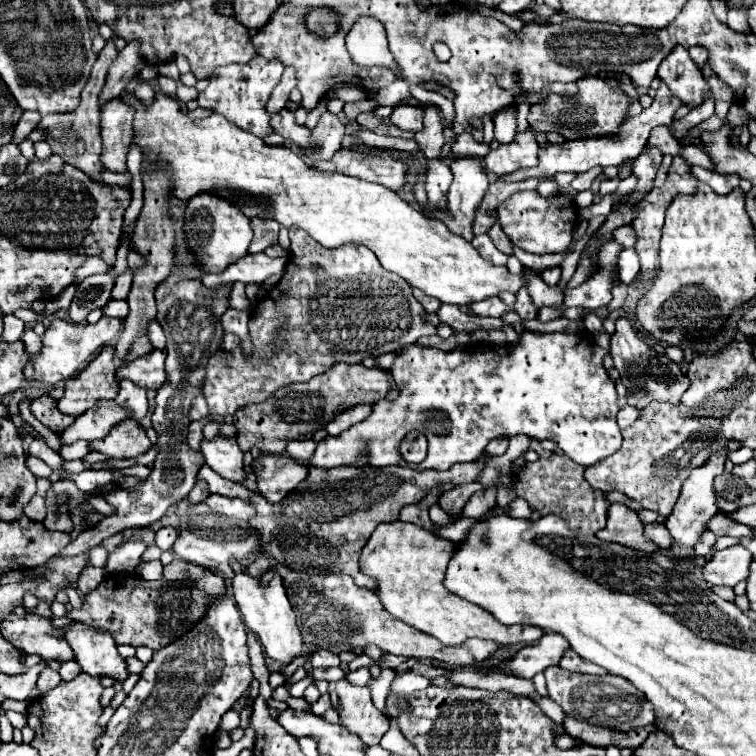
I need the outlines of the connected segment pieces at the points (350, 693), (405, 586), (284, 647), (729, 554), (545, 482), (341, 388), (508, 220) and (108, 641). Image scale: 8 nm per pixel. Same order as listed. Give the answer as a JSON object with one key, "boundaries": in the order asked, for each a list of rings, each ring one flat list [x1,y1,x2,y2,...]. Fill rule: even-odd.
{"boundaries":[[[343,678,335,684,335,692,339,696,339,716,341,716,339,722,341,722,341,726,345,726,349,732,357,734,365,744,379,744,381,736,389,730,389,720,381,710,377,710,373,706,369,686,355,686]],[[383,522,375,528,375,532,371,534,371,538,367,540,367,544,361,548,359,552,359,566,361,572,365,576,371,576,377,582,377,590,375,594,379,596,383,608,397,620,435,636,437,640,441,640,447,646,457,646,467,638,483,638,483,640,493,640,497,644,531,644,533,640,541,638,541,628,533,628,533,626,503,626,497,624,497,620,493,620,493,616,489,616,489,612,485,612,483,608,477,608,475,604,469,604,465,600,461,600,459,596,449,594,445,588,441,588,441,580,449,562,449,556,453,552,455,544,449,540,443,540,431,532,427,532,425,528,419,528,415,524,405,524,405,522]],[[231,560,231,566,235,570,235,578,231,582,233,598,243,614,243,622,247,624,247,628,251,632,257,634,257,638,261,640,261,646,265,648,265,654,271,660,277,660,281,664,289,664,291,660,295,660,303,652,303,638,301,638,301,632,297,626,295,612,287,600,283,580,279,576,273,576,271,582,267,586,263,586,257,578,245,574,245,568,241,564]],[[737,544,737,546,715,552,713,558,705,562,703,576,711,586,719,584,719,586,733,588,741,580,747,580,751,560,753,560,751,552,743,548,741,544]],[[553,456,553,458,539,458,537,462,529,462,525,470,521,472,521,478,515,482,515,490,519,496,523,496,533,510,539,510,545,514,557,514,563,520,569,522,573,528,581,528,585,536,597,534,601,528,605,528,607,508,609,502,603,498,601,490,595,490,585,482,583,478,583,466,573,464,567,456],[523,482,523,488,519,490,519,484]],[[333,364,329,372,311,378,303,384,289,384,279,388,269,402,251,403,234,415,237,442,243,452,250,451,255,444,265,454,283,454,289,440,305,440,313,432,325,428,329,418,359,404,377,402,387,396,391,374,379,368,365,368,363,364]],[[535,190,517,192,513,198,505,200,505,204,499,204,497,208,499,224,503,232,509,236,509,240,519,246,525,252,531,254,553,254,563,252,571,242,573,226,577,224,577,208,575,202,565,196,553,196,543,198]],[[73,620,63,628,65,640,73,648,75,662,91,676,113,676,125,680,125,660,117,652,117,644,109,630,99,630,85,622]]]}

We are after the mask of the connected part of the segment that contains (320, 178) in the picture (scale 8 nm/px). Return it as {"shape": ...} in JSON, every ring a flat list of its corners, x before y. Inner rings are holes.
{"shape":[[161,92,155,96,155,102,153,102,151,106,143,106,133,94,125,94,123,100,129,102,129,104,133,104,135,110,137,110,137,114,135,114,135,124,133,124,133,128,135,128,135,136,133,136,135,140,133,140,133,142,137,142,137,144,143,148,143,152,149,154,149,160,151,160,151,166,149,166,149,168,169,164,169,170,173,172,173,194,175,194,179,200,191,200,191,198,193,198,195,194,199,194,199,192,213,192,213,194,219,194,219,196,231,200,235,206,239,206,239,210,241,210,247,218,265,216,265,218,277,220,277,222,283,224,285,228,289,228,289,226,303,228,309,236,313,236,313,238,315,238,321,246,325,246,325,248,339,248,339,246,345,246,345,244,363,244,363,246,367,246,371,252,375,252,377,260,381,262,381,266,383,266,385,270,389,270,389,272,393,272,393,274,405,278,411,286,423,290,427,296,433,296,433,298,437,298,437,300,441,300,441,302,445,302,445,304,467,306,467,304,477,302,477,300,483,300,483,298,487,298,487,296,497,296,501,290,517,292,521,286,527,286,527,290,529,290,529,294,531,294,531,298,533,298,533,304,535,304,537,308,541,308,541,306,559,306,559,304,563,302,563,292,561,292,557,286,547,286,539,276,529,276,529,278,525,278,523,274,519,274,519,276,511,276,511,274,507,272,505,266,489,264,487,260,483,260,483,258,477,254,477,250,473,248,473,244,471,244,469,240,465,240,465,238,459,236,459,234,449,232,449,228,447,228,445,224,441,224,441,220,429,220,423,212,411,208,411,206,409,206,405,200,401,200,393,190,389,190,389,188,385,188,385,186,381,186,381,184,373,184,373,182,367,182,367,180,361,180,361,178,353,178,353,176,347,176,347,174,339,174,339,172,321,172,321,170,309,166,309,164,305,162,305,158,303,158,299,152,293,152,293,150,287,148,287,146,269,146,269,144,265,144,261,138,253,136,251,132,245,132,245,130,237,128,235,124,231,124,231,122,225,120,223,116,213,114,213,116,203,118,203,120,191,120,191,118,181,110,181,106,179,106,179,102,177,102,175,98,171,98,171,96,167,96,167,94,161,94]]}

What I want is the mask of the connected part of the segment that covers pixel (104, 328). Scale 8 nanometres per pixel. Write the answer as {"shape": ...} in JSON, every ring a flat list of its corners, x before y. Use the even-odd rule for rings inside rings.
{"shape":[[101,316,99,322,95,324,71,324,59,318,53,320,45,330,45,334,41,336,43,348,41,356,35,360,33,380,41,380,45,384,57,384,61,380,73,378,97,348,109,344,109,340,113,340,119,334,121,324,123,324,121,318,109,318,109,316]]}

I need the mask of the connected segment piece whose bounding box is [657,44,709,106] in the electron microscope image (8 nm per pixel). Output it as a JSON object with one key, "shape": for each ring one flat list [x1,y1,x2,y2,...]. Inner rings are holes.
{"shape":[[677,44,663,58,657,70,657,78,663,80,669,90,687,106,697,106,703,100,703,94,709,90,707,82,701,76,701,70,689,58,687,50,681,44]]}

